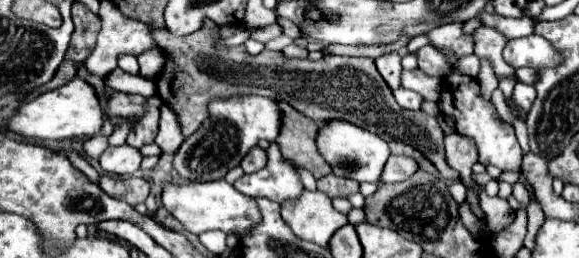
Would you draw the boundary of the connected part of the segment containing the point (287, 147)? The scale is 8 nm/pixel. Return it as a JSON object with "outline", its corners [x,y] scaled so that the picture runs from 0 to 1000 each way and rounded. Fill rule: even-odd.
{"outline":[[[478,395],[489,442],[489,488],[478,527],[478,566],[492,620],[534,659],[544,690],[572,674],[572,643],[551,605],[544,566],[544,527],[551,481],[527,442],[516,442],[492,395]]]}

